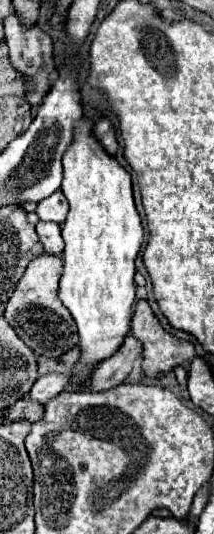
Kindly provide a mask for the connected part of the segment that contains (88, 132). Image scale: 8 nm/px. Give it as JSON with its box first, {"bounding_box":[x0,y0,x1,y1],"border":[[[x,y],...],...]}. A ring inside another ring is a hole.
{"bounding_box":[29,118,143,404],"border":[[[81,118],[75,124],[73,142],[63,154],[61,192],[69,202],[69,214],[61,224],[65,266],[59,298],[77,322],[83,354],[69,374],[45,374],[37,378],[29,392],[29,400],[39,404],[55,398],[69,384],[73,374],[113,356],[123,344],[123,338],[129,334],[131,310],[135,304],[135,256],[143,244],[143,226],[133,202],[131,174],[109,156],[95,138],[93,120]]]}

